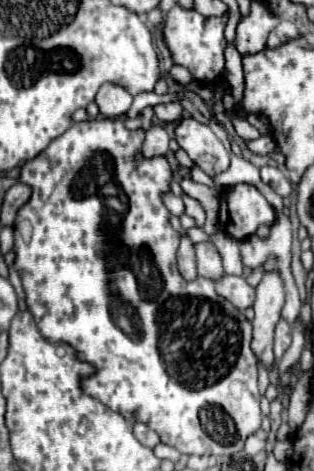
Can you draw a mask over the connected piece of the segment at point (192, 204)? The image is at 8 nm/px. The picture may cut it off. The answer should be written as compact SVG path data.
M185 195L183 201L185 201L185 213L191 215L191 217L197 221L199 227L203 227L203 223L205 223L205 211L203 211L203 205L201 205L199 201L195 201L195 199L191 199L189 195Z

